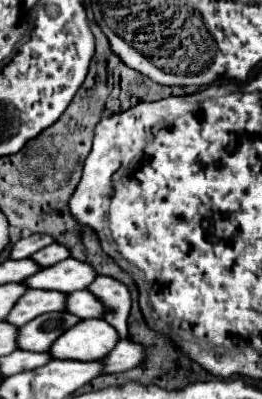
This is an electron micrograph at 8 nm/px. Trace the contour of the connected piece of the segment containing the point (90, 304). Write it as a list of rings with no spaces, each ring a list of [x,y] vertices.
[[[87,289],[75,291],[67,295],[65,311],[79,319],[93,319],[93,317],[99,317],[99,301],[95,301],[91,293],[87,293]]]

